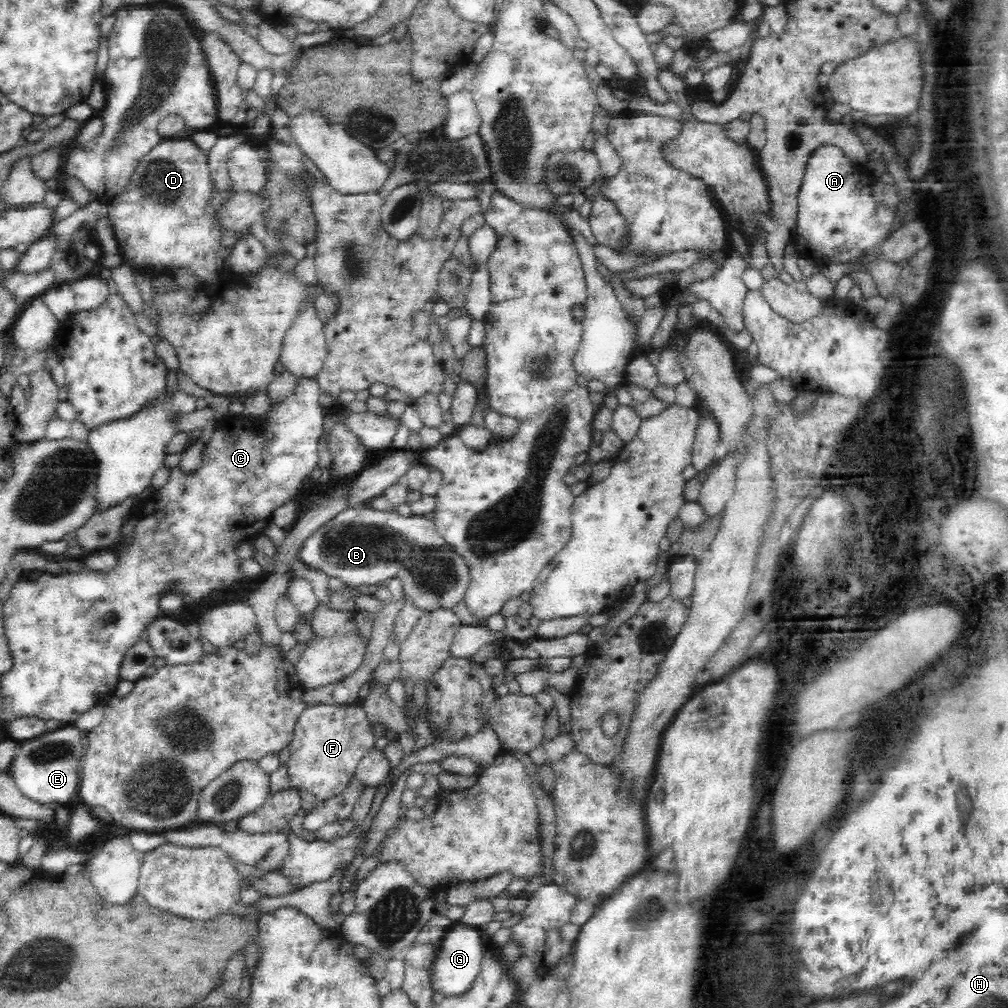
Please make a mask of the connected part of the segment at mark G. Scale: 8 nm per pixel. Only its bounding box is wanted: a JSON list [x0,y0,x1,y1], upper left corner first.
[431,922,485,997]

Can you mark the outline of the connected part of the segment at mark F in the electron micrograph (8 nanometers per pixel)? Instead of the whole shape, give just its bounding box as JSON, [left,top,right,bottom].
[286,703,376,800]

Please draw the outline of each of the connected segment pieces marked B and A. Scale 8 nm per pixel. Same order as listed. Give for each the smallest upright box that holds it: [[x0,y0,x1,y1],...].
[[299,505,470,612],[791,144,897,265]]

